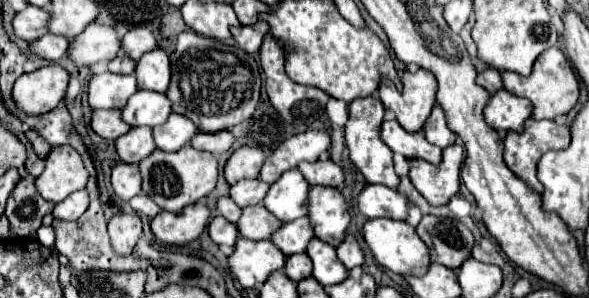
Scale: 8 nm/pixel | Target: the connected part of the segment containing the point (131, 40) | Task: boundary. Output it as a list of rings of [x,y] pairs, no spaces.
[[[138,26],[138,28],[132,28],[130,32],[126,32],[126,36],[122,38],[122,52],[126,58],[132,58],[132,60],[138,60],[144,52],[156,48],[156,38],[154,34],[144,28],[144,26]]]

